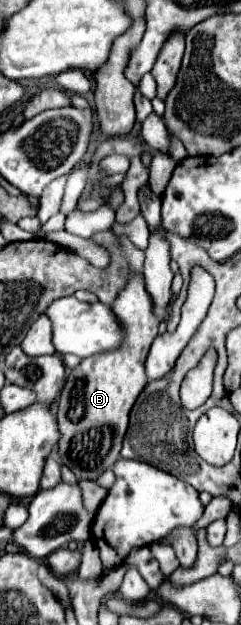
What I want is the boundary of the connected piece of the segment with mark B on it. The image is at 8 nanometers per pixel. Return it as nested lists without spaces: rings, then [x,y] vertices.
[[[134,273],[112,305],[122,325],[126,325],[126,345],[114,353],[86,357],[70,371],[58,399],[58,427],[62,439],[58,455],[62,463],[78,477],[96,481],[120,459],[122,441],[128,429],[128,415],[142,389],[148,385],[144,361],[158,335],[158,319],[152,313],[152,301],[144,289],[144,277]]]

